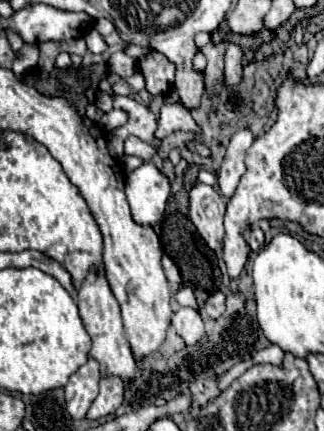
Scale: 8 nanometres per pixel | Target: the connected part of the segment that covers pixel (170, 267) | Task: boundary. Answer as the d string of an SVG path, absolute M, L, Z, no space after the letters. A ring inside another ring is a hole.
M165 255L163 257L163 269L165 269L165 275L167 275L167 279L169 279L169 283L175 283L175 289L177 287L181 287L183 285L183 281L181 281L181 273L179 273L179 269L177 269L177 265Z

